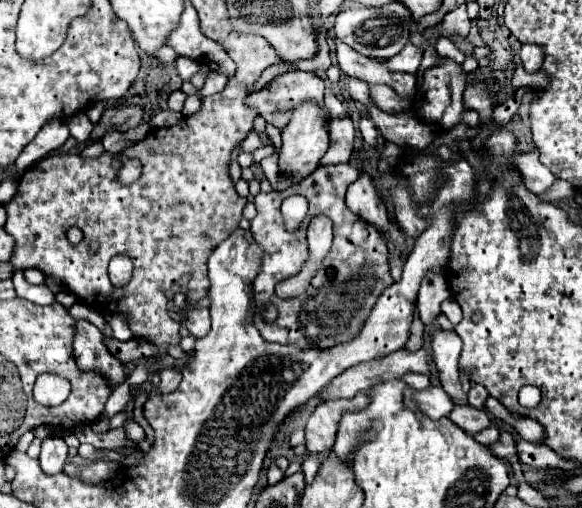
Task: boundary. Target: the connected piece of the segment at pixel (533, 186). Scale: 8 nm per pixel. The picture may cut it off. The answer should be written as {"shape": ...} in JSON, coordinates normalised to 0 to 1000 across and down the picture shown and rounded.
{"shape":[[[916,295],[909,303],[888,303],[881,311],[888,323],[888,335],[895,335],[895,346],[905,362],[905,370],[916,382],[936,382],[950,362],[950,343],[926,319],[926,299]]]}

